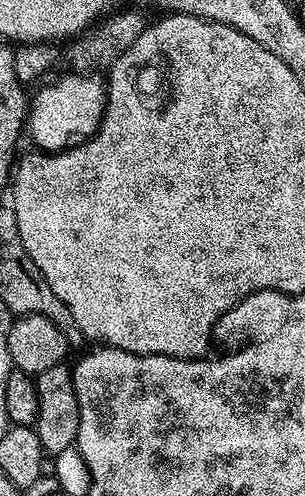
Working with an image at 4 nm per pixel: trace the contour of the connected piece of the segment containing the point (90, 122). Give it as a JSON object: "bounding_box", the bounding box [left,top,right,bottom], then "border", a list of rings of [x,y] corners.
{"bounding_box":[25,71,109,153],"border":[[[72,71],[61,79],[41,88],[32,96],[28,106],[25,124],[27,135],[33,139],[38,150],[58,153],[92,140],[97,135],[101,121],[106,116],[109,105],[109,91],[103,80],[96,74]]]}

